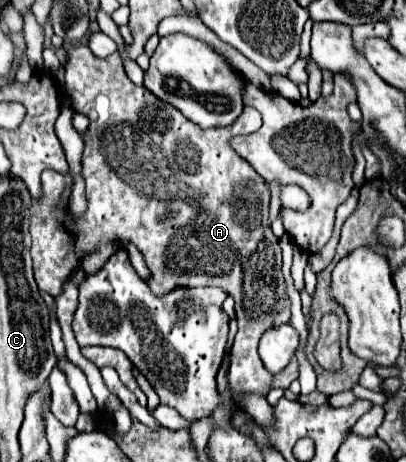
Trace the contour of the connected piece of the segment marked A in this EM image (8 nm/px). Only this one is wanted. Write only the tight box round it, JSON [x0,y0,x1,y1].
[31,43,291,393]

